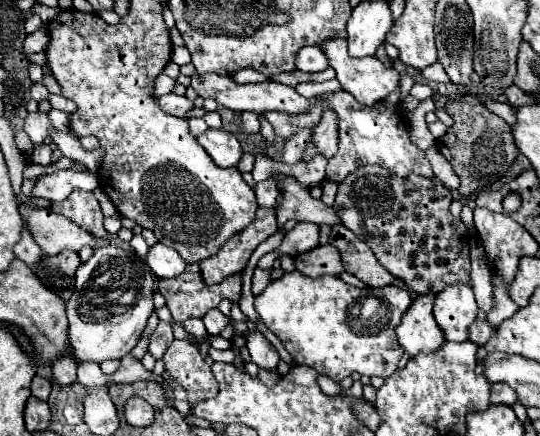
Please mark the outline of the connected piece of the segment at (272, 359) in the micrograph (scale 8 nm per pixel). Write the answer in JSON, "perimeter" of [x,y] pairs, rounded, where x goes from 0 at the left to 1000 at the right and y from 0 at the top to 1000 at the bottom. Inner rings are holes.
{"perimeter":[[[478,757],[456,766],[456,798],[459,798],[463,817],[467,817],[467,830],[474,830],[481,844],[511,849],[519,817],[507,803],[507,794]]]}

